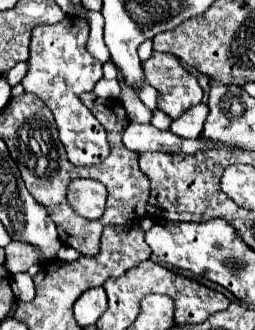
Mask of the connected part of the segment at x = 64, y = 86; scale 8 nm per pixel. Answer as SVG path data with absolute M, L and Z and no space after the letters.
M65 17L57 25L35 27L35 31L31 31L29 69L21 81L27 93L37 95L51 109L59 141L65 145L65 151L75 165L101 163L109 155L109 143L101 123L79 101L79 95L93 91L97 81L103 77L103 63L87 51L87 39L89 25L77 17Z

